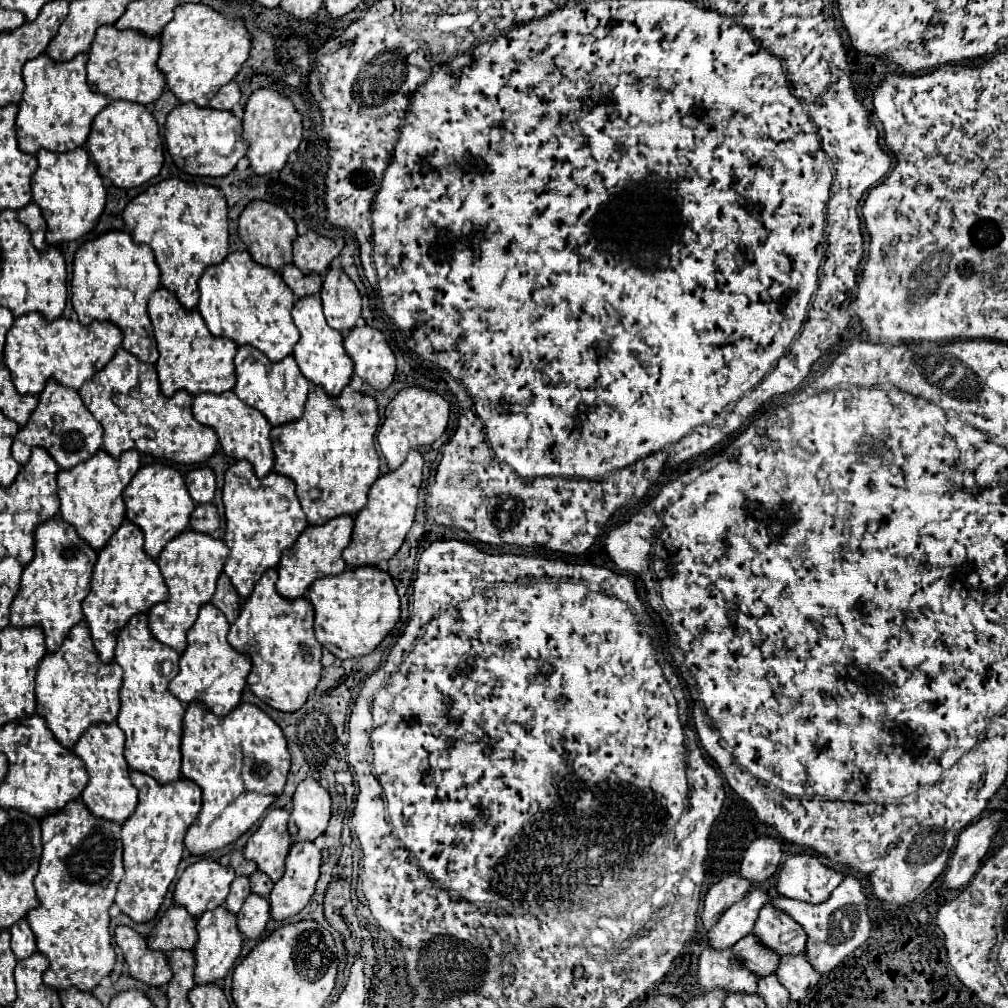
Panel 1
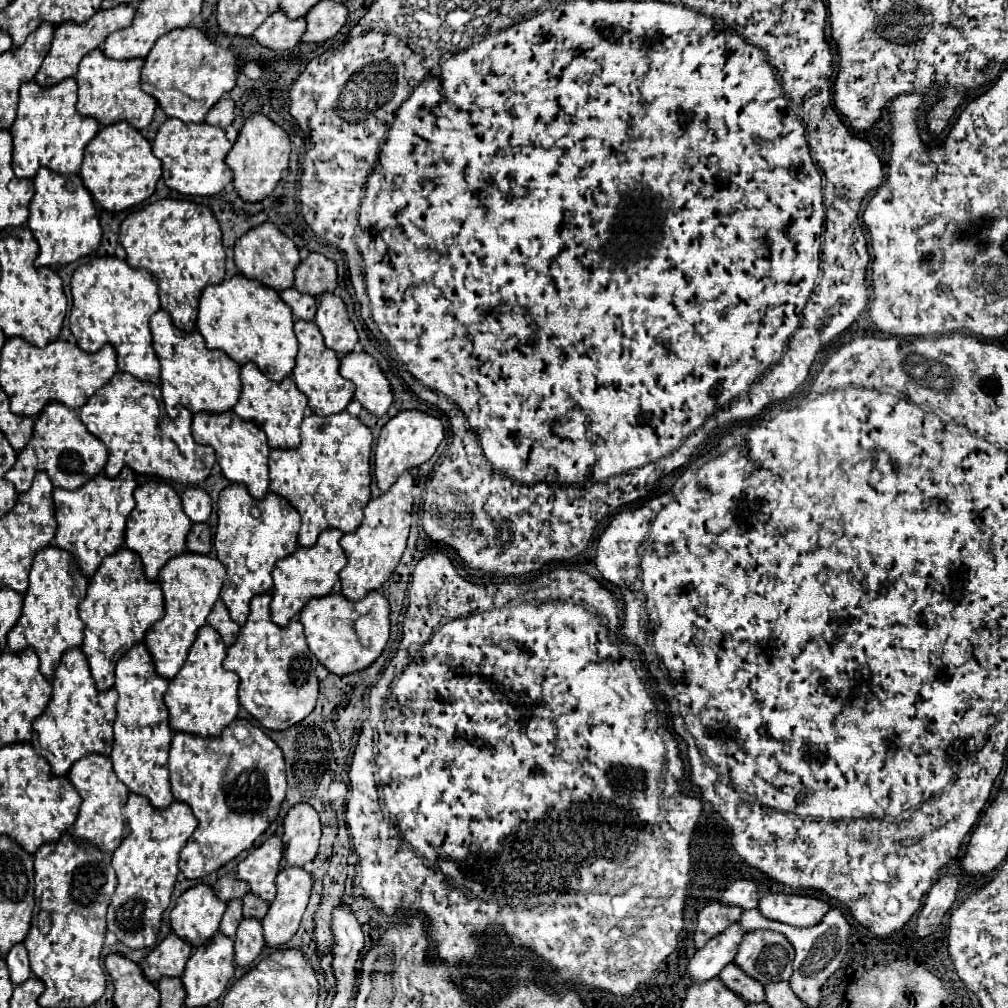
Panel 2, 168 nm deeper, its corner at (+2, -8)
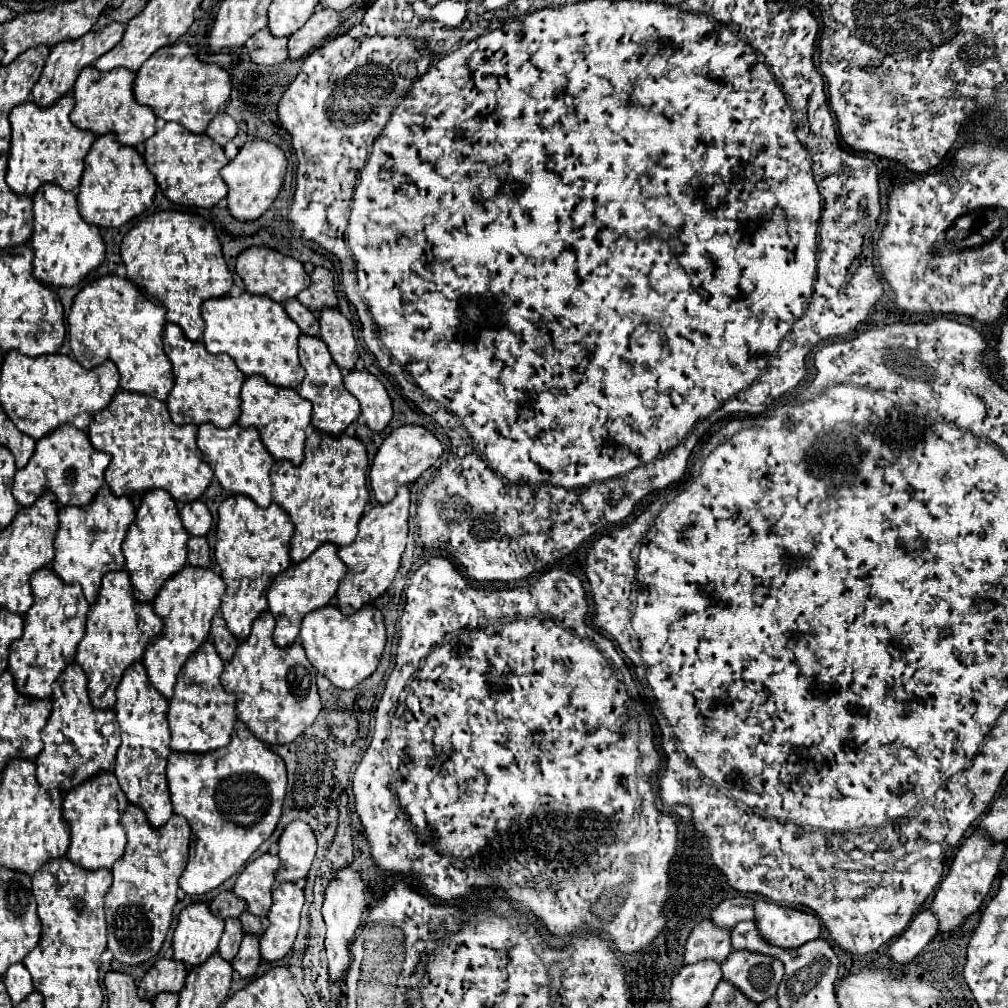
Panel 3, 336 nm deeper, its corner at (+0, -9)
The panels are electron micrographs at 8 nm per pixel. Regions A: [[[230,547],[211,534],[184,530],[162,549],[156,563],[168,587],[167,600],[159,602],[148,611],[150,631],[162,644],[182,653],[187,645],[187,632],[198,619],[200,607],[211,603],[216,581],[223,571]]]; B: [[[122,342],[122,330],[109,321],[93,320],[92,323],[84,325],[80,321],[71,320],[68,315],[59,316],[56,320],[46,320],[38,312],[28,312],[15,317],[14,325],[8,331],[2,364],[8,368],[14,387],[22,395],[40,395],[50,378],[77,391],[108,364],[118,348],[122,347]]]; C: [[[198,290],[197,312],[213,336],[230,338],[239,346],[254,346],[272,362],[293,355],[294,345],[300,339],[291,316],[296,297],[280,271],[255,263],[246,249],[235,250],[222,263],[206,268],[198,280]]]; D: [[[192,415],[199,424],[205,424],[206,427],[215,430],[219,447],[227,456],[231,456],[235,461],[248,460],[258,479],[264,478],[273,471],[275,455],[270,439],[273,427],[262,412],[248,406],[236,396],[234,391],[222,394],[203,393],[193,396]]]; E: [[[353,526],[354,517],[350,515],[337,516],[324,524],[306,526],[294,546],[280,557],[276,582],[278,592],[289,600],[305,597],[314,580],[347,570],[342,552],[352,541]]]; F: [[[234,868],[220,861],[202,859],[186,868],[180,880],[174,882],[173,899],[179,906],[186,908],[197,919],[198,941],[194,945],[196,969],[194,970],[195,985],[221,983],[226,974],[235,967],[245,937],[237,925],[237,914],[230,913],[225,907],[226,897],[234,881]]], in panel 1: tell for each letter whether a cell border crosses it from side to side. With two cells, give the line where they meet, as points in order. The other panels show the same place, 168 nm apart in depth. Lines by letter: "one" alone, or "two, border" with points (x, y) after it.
A: one
B: one
C: one
D: one
E: one
F: two, border (224, 905), (217, 905), (205, 911), (197, 919)

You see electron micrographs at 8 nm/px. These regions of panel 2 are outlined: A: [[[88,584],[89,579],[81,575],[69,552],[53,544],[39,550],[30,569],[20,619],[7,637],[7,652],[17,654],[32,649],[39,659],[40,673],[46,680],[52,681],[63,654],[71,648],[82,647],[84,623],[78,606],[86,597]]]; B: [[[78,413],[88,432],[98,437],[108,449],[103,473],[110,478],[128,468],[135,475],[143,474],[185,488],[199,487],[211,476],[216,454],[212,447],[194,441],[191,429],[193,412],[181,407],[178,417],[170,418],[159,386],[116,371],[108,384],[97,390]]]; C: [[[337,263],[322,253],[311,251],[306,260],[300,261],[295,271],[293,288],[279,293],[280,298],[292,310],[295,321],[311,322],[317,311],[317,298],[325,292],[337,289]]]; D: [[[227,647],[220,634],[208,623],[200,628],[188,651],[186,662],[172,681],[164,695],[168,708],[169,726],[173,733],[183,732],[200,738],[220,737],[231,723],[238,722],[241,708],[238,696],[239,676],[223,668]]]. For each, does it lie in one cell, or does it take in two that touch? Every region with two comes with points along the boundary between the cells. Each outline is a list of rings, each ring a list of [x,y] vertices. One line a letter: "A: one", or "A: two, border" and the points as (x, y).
A: one
B: one
C: two, border (293, 288), (295, 287), (300, 292), (308, 293), (316, 298)
D: one

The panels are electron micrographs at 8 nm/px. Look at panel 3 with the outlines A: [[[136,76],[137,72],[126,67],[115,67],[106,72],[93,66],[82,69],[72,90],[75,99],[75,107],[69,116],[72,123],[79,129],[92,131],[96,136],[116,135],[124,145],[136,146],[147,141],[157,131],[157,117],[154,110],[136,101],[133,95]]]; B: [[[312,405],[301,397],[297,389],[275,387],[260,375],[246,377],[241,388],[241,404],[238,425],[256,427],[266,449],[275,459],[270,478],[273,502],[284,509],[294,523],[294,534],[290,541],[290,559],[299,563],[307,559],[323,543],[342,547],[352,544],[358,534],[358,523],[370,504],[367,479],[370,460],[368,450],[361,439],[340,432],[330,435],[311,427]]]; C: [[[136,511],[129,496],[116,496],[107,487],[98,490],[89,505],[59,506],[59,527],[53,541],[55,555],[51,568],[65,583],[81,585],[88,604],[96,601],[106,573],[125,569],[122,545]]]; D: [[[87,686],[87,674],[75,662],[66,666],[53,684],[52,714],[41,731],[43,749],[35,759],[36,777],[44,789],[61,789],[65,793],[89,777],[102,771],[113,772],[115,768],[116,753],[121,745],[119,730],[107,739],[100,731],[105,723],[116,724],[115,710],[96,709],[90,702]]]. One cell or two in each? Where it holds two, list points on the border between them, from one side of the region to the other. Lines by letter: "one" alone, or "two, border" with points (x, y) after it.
A: one
B: two, border (310, 426), (307, 429), (304, 440), (303, 458), (298, 464), (286, 459), (275, 460)
C: one
D: one

